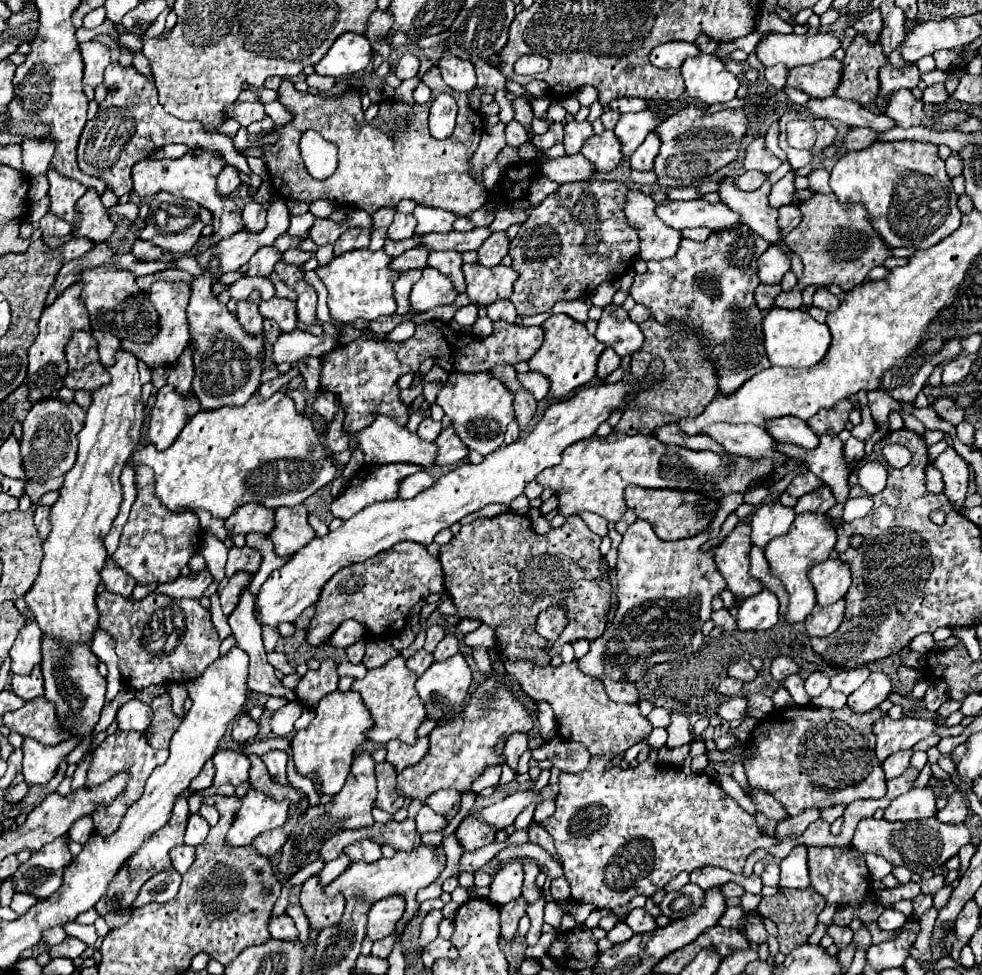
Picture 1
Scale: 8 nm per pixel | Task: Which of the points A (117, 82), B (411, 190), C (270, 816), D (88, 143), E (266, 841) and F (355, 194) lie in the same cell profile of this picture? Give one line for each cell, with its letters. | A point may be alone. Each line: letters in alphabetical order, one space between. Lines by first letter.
A D
B F
C
E

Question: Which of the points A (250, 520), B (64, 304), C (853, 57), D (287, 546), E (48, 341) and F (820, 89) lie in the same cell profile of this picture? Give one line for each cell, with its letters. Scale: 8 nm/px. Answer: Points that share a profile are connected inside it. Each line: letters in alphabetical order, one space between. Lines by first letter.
A
B E
C
D
F

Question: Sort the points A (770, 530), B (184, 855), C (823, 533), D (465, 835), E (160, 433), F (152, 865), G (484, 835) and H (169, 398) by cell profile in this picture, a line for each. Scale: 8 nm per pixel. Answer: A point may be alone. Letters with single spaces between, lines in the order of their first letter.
A
B
C
D G
E H
F

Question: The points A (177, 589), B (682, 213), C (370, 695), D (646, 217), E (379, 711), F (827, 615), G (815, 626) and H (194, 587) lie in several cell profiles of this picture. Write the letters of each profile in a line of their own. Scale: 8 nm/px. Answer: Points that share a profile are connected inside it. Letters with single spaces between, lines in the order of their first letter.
A H
B
C E
D
F G

